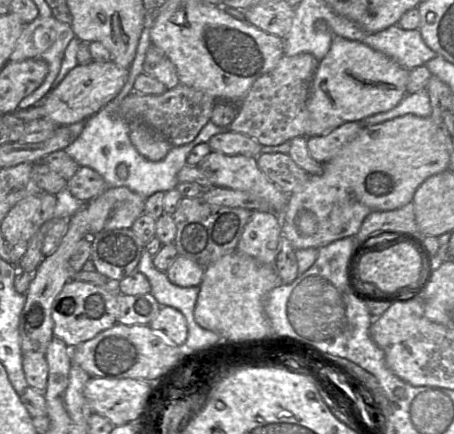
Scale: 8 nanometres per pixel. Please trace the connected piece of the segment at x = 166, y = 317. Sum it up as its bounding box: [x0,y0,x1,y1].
[148,306,188,346]

